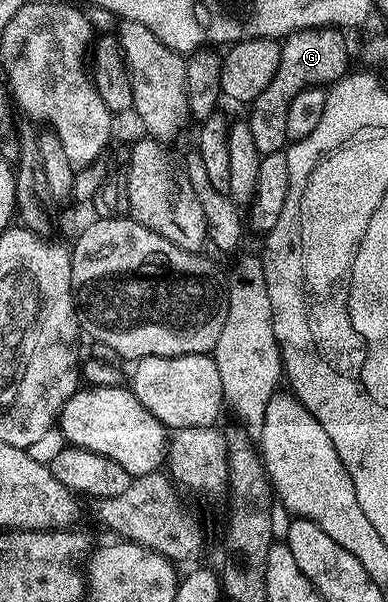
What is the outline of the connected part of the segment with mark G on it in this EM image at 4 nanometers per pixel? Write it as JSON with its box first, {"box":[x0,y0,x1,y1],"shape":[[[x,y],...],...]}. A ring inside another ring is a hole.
{"box":[247,28,349,156],"shape":[[[333,28],[319,30],[300,30],[288,34],[281,42],[281,63],[275,72],[275,80],[259,92],[259,96],[248,107],[247,121],[255,148],[262,156],[284,151],[287,145],[287,108],[296,94],[309,87],[324,87],[344,78],[349,66],[349,50],[345,47],[344,33]],[[349,66],[349,67],[348,67]]]}

